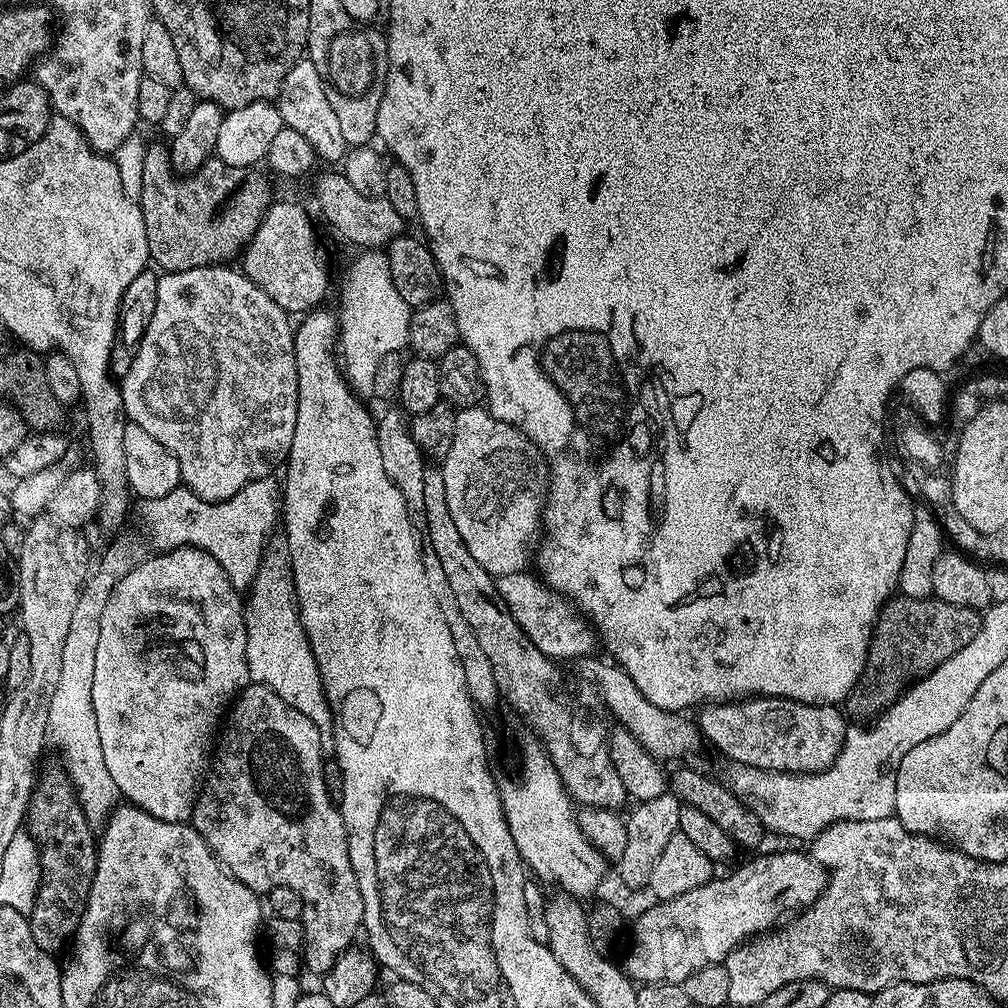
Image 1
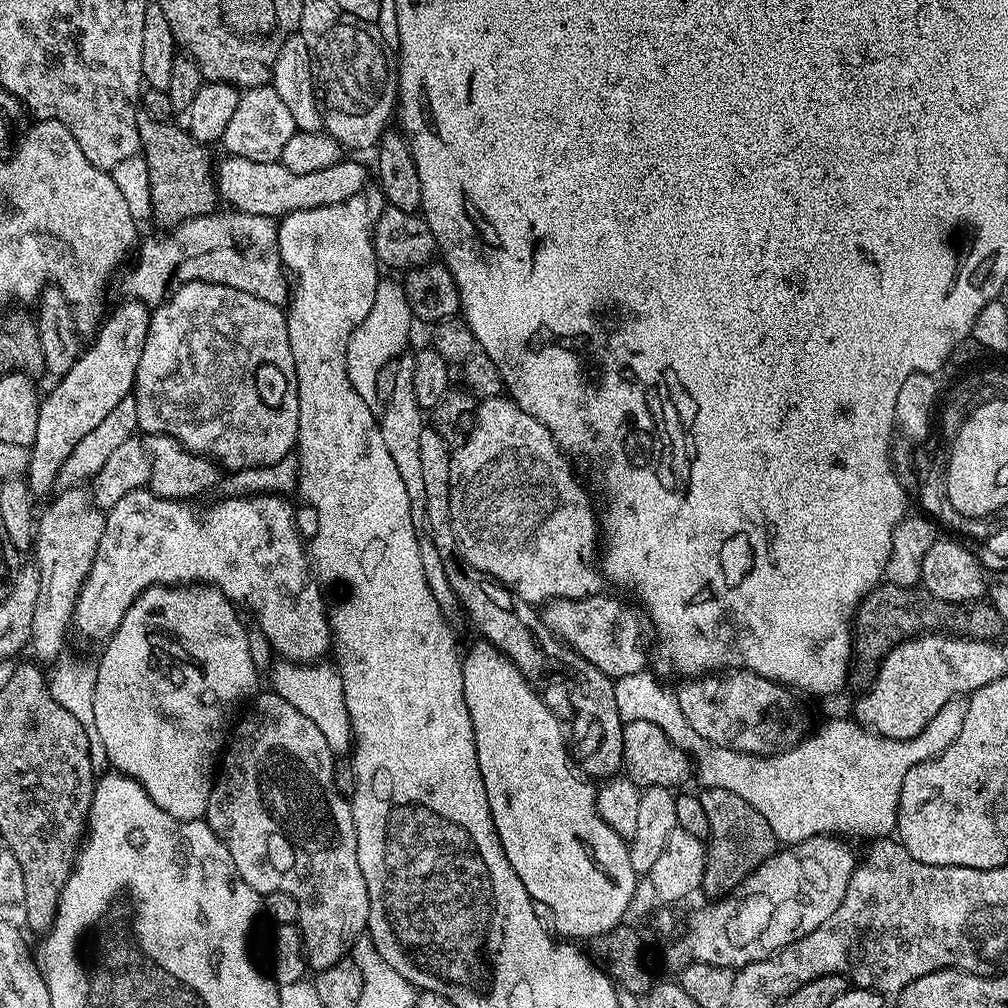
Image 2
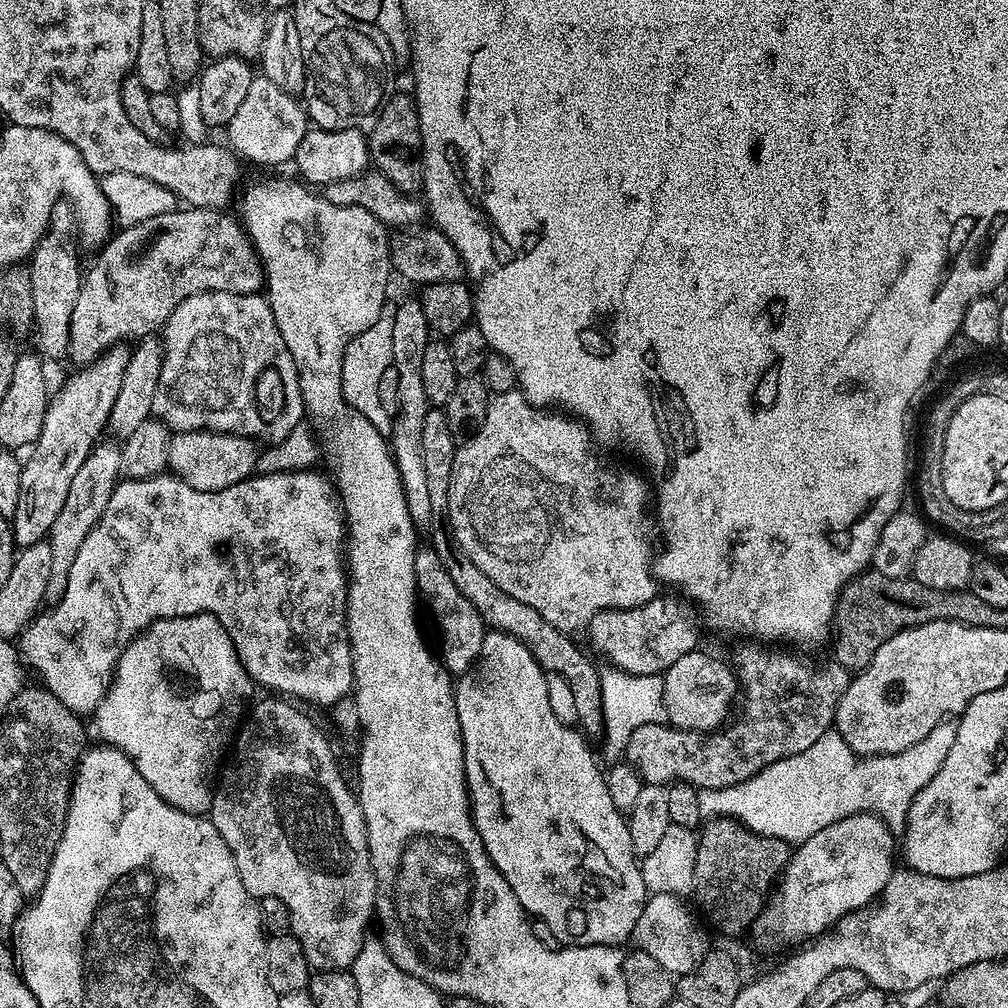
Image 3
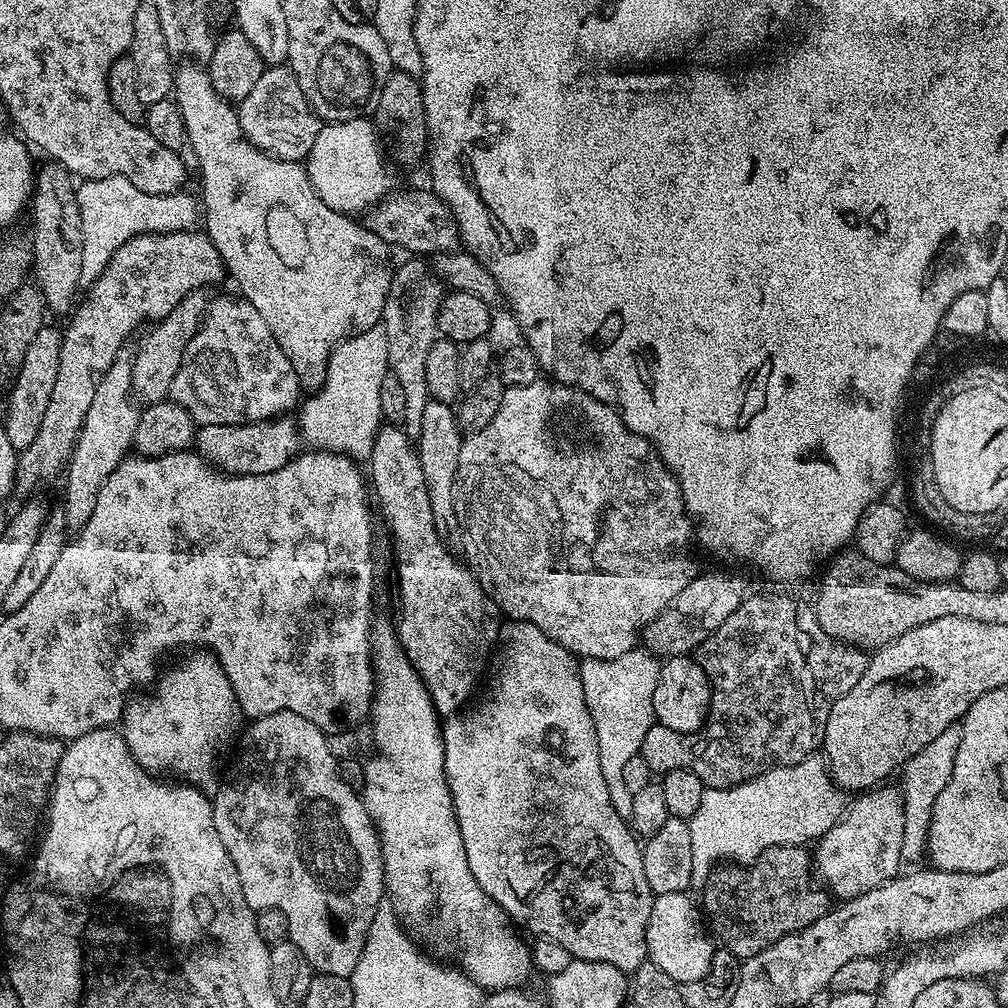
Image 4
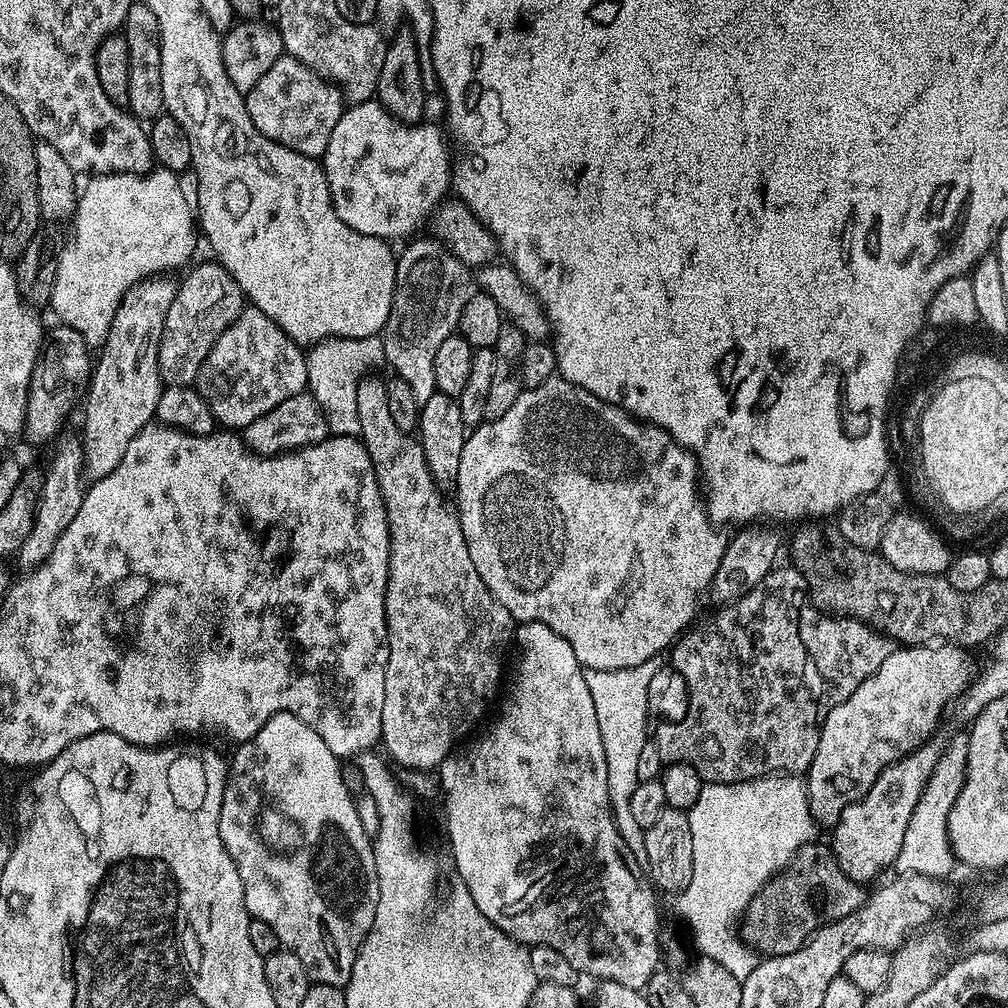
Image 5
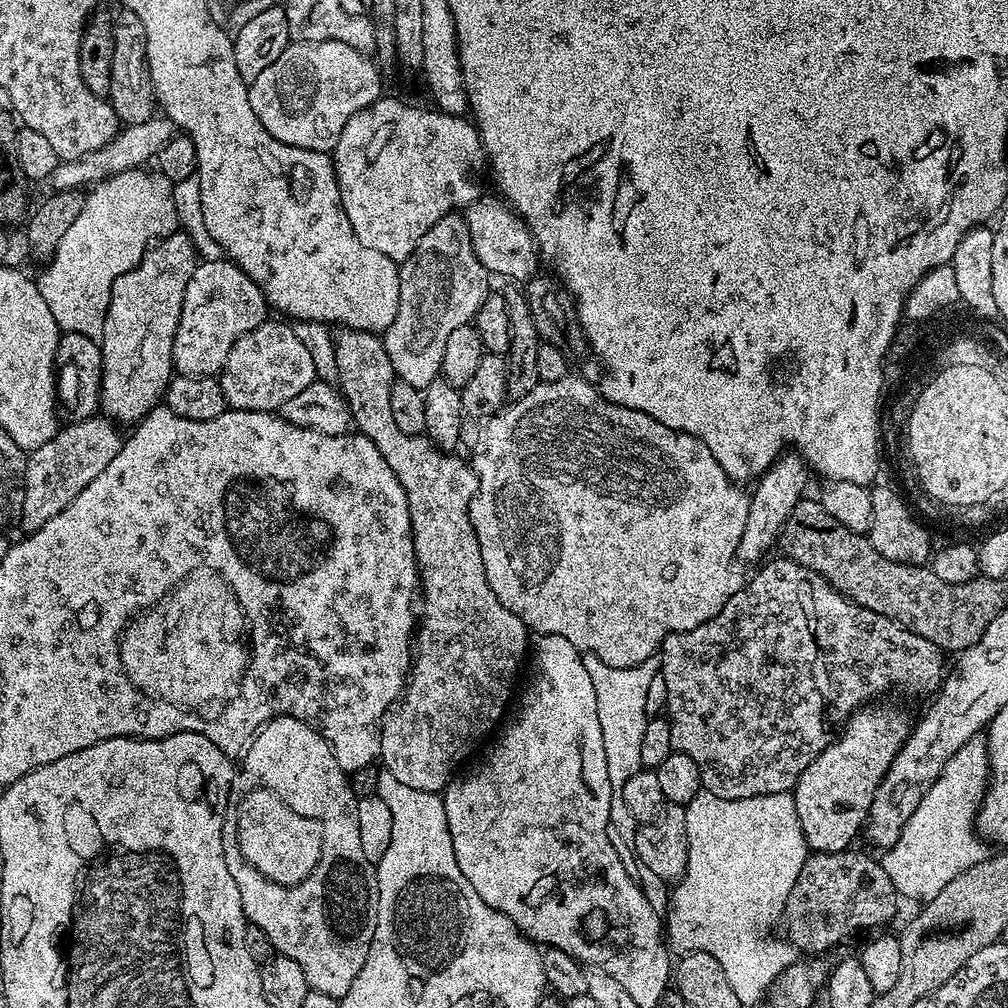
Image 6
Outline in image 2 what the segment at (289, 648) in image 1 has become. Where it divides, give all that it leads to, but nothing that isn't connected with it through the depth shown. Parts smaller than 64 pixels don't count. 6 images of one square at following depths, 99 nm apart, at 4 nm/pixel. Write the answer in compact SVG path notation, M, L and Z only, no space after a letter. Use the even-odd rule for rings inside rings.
M313 662L311 664L276 663L280 664L276 664L272 668L271 691L278 693L282 698L286 698L286 702L290 702L290 706L294 706L294 710L306 714L306 718L310 718L310 722L314 722L314 726L318 726L318 731L322 733L322 738L326 738L326 746L330 746L333 757L347 757L352 751L352 727L350 726L350 714L346 710L346 694L342 690L340 673L328 662Z

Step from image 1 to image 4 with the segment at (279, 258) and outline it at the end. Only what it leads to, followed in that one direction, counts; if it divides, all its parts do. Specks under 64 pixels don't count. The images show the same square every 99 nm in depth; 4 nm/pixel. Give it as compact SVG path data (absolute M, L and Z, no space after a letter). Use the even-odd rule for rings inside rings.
M196 231L144 232L130 238L116 251L114 258L110 258L100 277L91 281L89 288L92 289L84 305L82 300L68 329L63 329L60 369L46 415L42 417L42 426L38 426L34 442L19 449L16 457L14 492L17 497L31 497L31 492L38 491L65 471L82 430L86 410L90 410L90 402L94 402L98 382L102 382L106 370L110 370L112 363L125 351L124 343L135 334L136 328L142 327L147 320L165 320L182 298L207 289L207 284L225 279L224 260L211 237L207 231Z

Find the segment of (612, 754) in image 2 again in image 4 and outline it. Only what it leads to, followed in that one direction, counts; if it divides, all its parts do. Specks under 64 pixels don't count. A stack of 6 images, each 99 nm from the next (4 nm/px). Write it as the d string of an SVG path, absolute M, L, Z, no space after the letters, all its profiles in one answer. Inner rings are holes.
M429 399L426 410L422 410L422 430L414 445L422 466L422 474L426 478L426 494L430 494L434 530L438 530L438 538L442 538L449 546L455 545L460 535L460 523L456 521L456 475L461 439L456 408L451 404Z

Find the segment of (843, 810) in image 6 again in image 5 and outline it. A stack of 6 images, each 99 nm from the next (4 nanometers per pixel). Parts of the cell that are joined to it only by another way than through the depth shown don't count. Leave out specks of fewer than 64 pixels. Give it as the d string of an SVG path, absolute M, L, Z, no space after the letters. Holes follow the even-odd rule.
M940 642L935 646L900 646L882 662L877 672L866 678L846 702L834 706L826 715L826 722L820 728L818 746L814 750L814 762L810 762L806 773L808 801L812 819L817 825L834 826L840 820L846 805L862 799L874 786L878 774L894 761L910 755L918 746L933 739L944 707L951 705L964 695L978 671L972 665L972 656L967 647L951 642Z

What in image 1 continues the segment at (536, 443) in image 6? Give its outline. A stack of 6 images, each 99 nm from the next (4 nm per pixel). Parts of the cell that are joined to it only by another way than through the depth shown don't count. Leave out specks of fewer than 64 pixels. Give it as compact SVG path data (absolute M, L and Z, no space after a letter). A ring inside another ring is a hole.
M487 407L461 408L456 413L454 446L442 461L440 473L446 482L446 506L450 506L458 534L462 534L474 562L493 578L525 571L534 556L531 540L535 541L541 531L544 505L548 502L548 463L539 446L514 426L494 418Z

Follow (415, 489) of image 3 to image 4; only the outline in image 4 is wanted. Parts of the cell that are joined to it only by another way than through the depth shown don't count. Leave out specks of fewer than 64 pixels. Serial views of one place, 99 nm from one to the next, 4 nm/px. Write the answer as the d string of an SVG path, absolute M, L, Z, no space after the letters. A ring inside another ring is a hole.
M408 258L404 265L397 267L392 273L390 290L384 299L384 315L382 327L386 330L386 346L388 347L388 367L391 375L398 378L398 383L406 393L406 418L402 421L402 427L409 438L419 437L422 430L422 410L426 410L430 399L426 390L426 354L430 346L438 338L438 310L440 303L446 295L445 285L438 279L431 267L420 258Z

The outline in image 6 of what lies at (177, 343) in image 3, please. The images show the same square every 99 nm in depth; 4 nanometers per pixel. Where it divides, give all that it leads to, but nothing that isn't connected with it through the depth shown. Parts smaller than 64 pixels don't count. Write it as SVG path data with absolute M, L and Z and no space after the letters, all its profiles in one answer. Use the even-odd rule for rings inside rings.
M273 318L265 319L254 330L242 334L230 350L224 363L224 371L219 373L218 379L222 386L222 394L226 398L228 408L237 412L275 412L279 413L280 407L290 398L298 398L301 390L306 390L312 381L317 379L314 358L310 358L310 350L302 346L302 338L294 334L292 324L279 324Z

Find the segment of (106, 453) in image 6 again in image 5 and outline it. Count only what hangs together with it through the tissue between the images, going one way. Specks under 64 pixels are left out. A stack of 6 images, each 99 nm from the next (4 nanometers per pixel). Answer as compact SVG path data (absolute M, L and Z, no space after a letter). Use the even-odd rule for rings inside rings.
M76 435L59 437L53 445L54 454L46 468L46 472L40 478L40 491L36 502L36 513L30 534L18 553L21 569L31 570L37 568L46 558L50 558L50 550L54 550L54 542L62 538L62 530L70 526L74 514L78 514L78 506L84 497L84 447L81 439Z

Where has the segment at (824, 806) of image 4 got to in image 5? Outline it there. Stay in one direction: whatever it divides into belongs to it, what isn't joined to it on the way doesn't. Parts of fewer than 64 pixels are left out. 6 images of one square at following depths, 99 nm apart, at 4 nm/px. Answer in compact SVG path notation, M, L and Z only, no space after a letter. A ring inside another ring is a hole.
M796 774L759 776L757 780L744 780L741 784L705 783L702 794L698 794L698 802L694 802L687 814L690 835L694 837L694 875L690 878L690 886L675 897L676 912L684 919L697 953L714 958L714 962L726 966L734 978L743 982L758 963L758 953L738 935L743 914L773 875L783 872L793 854L803 844L813 843L815 836L812 835L818 831L808 801L808 785Z

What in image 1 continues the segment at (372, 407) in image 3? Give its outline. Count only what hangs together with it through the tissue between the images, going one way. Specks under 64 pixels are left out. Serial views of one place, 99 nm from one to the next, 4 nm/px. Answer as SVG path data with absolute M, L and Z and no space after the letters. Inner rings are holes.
M364 250L359 255L360 257L348 268L348 277L344 280L344 293L340 296L338 348L342 353L343 371L351 377L357 389L364 388L365 393L371 394L374 390L374 374L378 371L378 362L382 362L386 354L403 353L408 348L414 309L406 304L394 286L387 251Z

